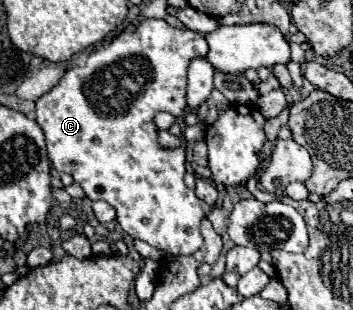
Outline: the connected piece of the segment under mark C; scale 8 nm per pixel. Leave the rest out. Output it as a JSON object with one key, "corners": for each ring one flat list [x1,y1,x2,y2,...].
{"corners":[[142,20,142,24,132,30,132,32,122,32,118,34,108,46,102,46,98,50,94,50,86,64,84,66,74,66,70,68,62,78,60,82,48,90,44,96,38,98,36,102,36,122,38,126,42,128,44,136,46,136,46,148,48,148,48,158,50,158,50,164,54,170,58,172,68,172,74,182,84,190,84,194,90,198,90,200,104,200,108,202,114,210,116,210,116,220,118,224,122,226,122,230,126,234,130,234,132,238,138,238,138,240,144,240,148,242,150,246,166,252,166,254,172,254,172,256,180,256,180,254,194,254,200,246,202,246,202,234,200,234,200,222,202,218,210,212,210,206,200,200,194,190,190,190,186,184,184,184,184,174,186,174,186,162,187,151,186,146,181,145,174,150,170,148,162,148,158,144,158,130,156,130,156,124,154,124,154,116,156,112,164,110,164,112,170,112,174,114,176,118,182,118,186,114,186,70,188,70,188,64,194,60,194,58,204,58,208,54,208,44,204,40,202,34,198,32,192,32,192,30,178,30,178,28,172,28,170,24,166,24,166,20]]}

